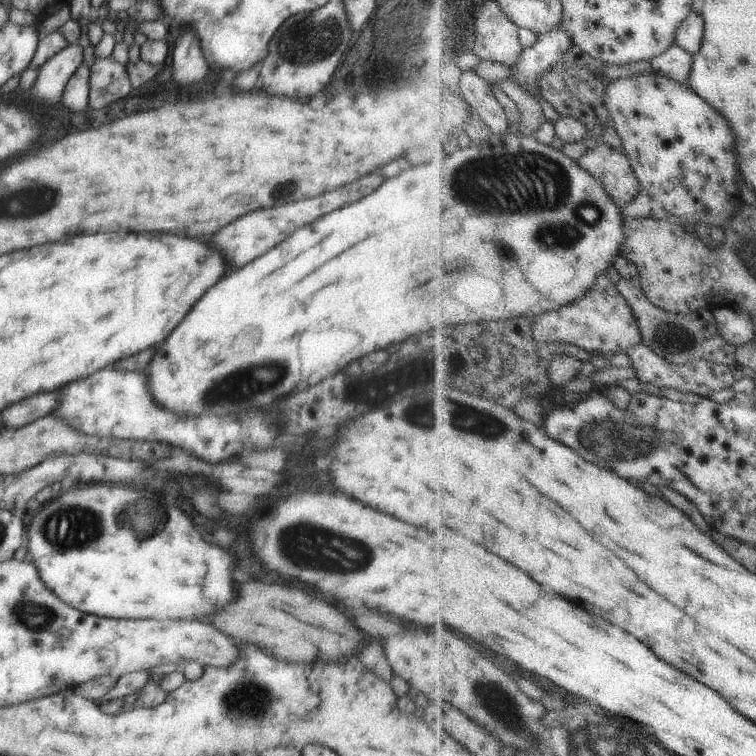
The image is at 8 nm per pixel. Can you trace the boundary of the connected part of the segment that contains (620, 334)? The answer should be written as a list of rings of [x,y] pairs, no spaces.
[[[602,275],[594,289],[577,302],[533,319],[533,334],[539,342],[575,345],[583,349],[584,355],[601,353],[609,360],[643,343],[633,307],[614,285],[610,275]]]

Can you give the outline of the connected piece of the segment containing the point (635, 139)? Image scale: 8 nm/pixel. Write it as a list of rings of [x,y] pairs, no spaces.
[[[658,72],[623,77],[608,86],[607,106],[643,185],[639,198],[624,210],[624,216],[630,222],[653,217],[680,223],[684,227],[707,223],[725,228],[743,210],[746,203],[741,198],[737,179],[745,180],[745,177],[741,174],[739,151],[735,148],[737,137],[728,120],[718,114],[718,110],[714,110],[714,106],[698,94],[690,82],[682,84]]]

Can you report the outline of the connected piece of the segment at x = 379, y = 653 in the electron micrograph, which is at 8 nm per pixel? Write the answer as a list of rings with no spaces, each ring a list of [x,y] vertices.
[[[366,636],[354,654],[350,657],[358,658],[361,664],[370,670],[378,678],[388,683],[396,683],[396,677],[392,671],[392,667],[388,663],[385,652],[386,638]]]

